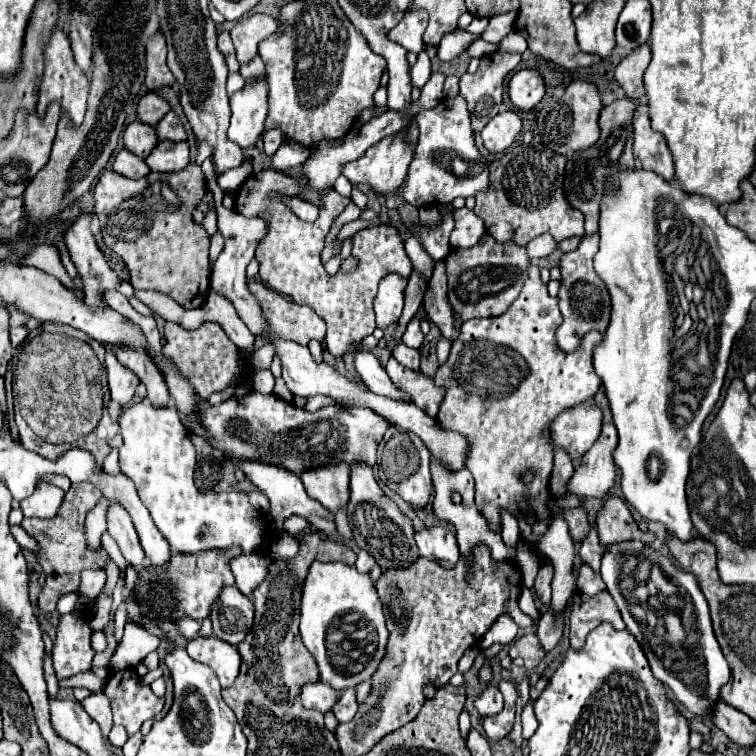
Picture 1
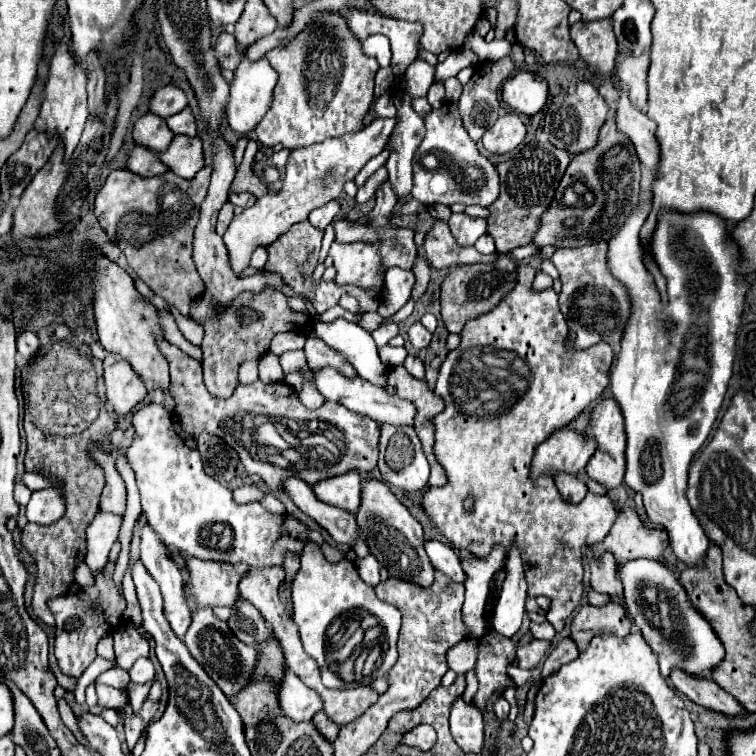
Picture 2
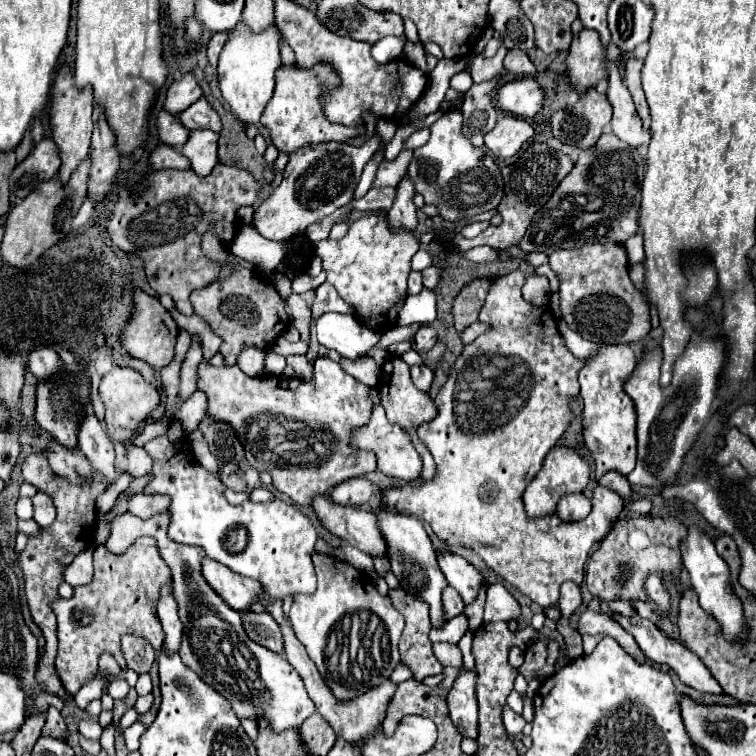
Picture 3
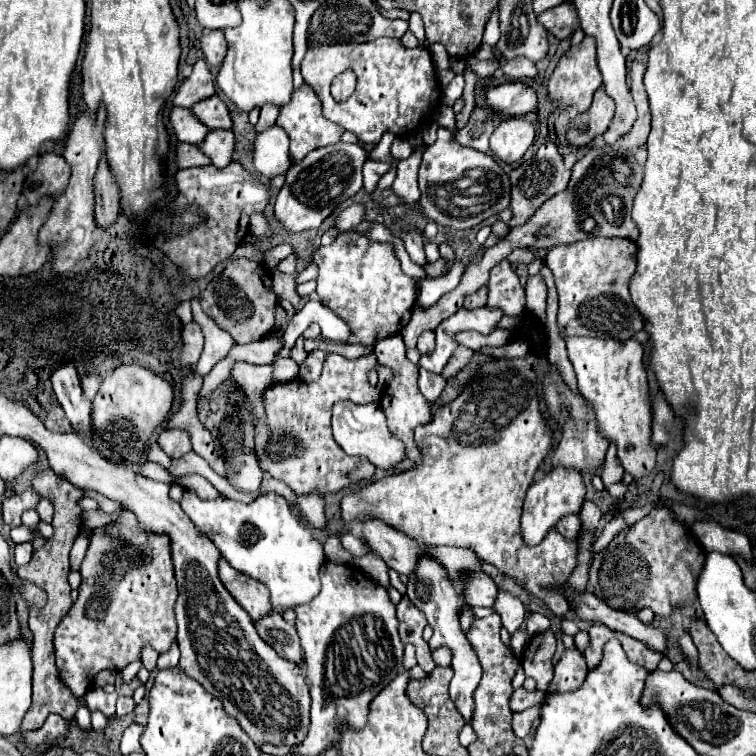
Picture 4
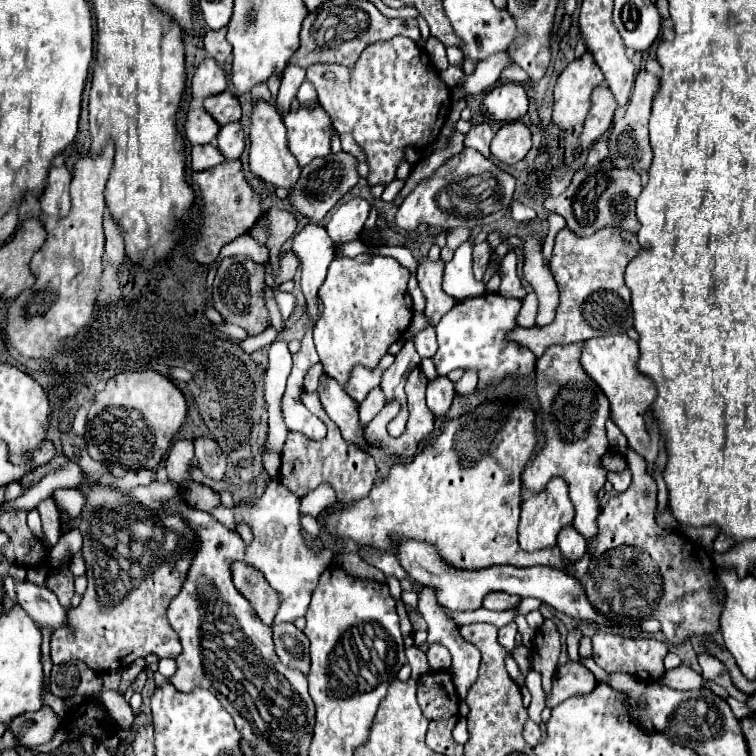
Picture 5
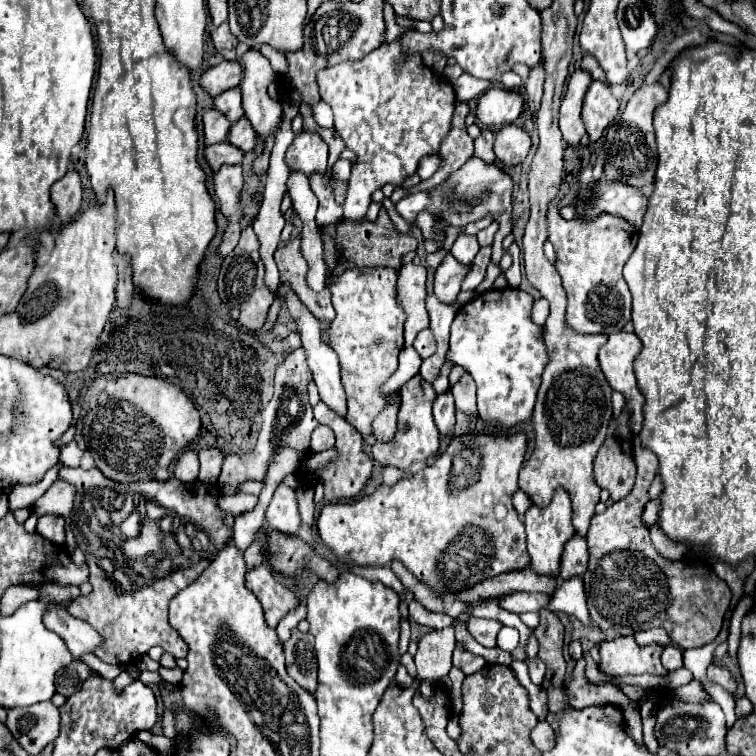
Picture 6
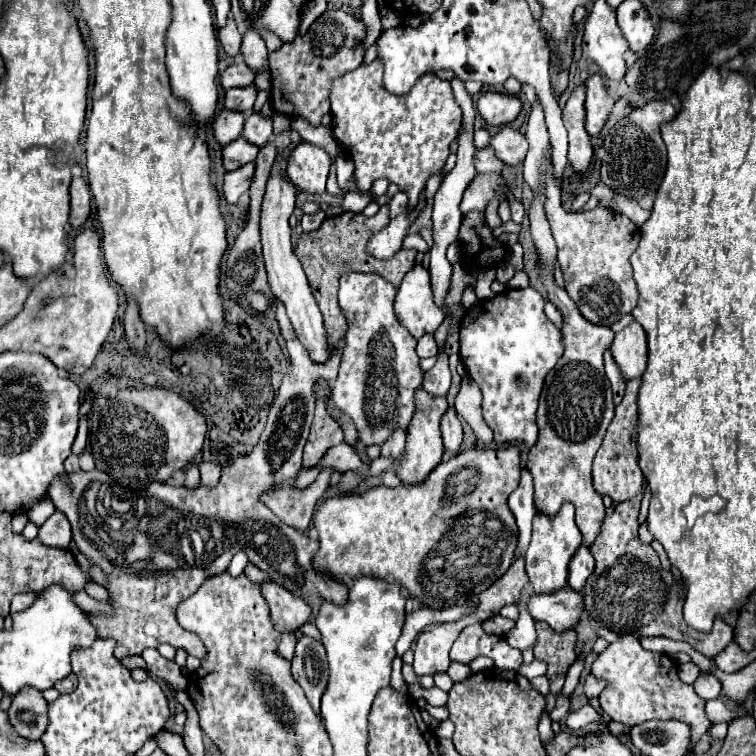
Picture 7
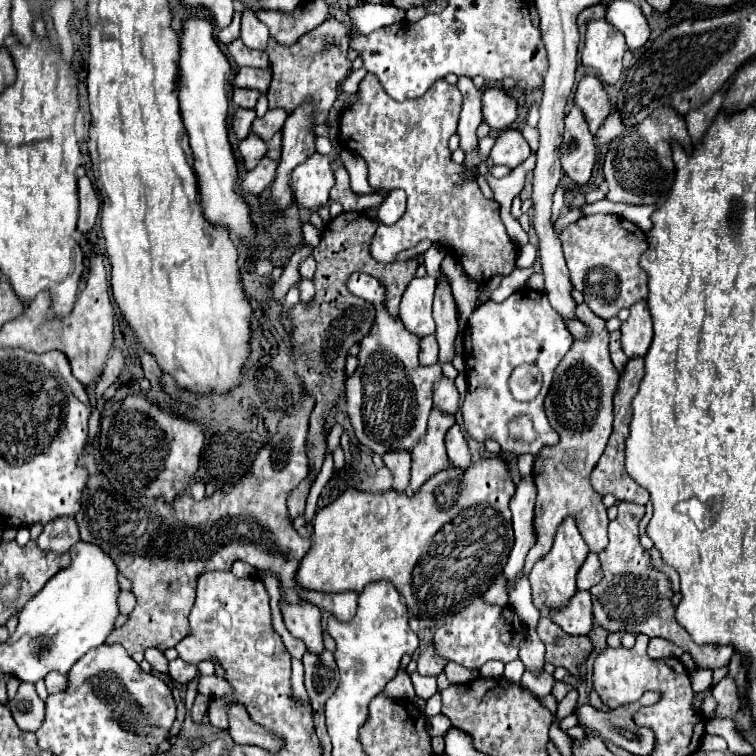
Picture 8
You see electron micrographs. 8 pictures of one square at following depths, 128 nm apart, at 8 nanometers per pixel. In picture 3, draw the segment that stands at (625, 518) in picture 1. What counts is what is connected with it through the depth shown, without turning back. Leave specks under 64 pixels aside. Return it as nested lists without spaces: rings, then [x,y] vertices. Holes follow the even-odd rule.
[[[674,516],[618,520],[588,558],[586,586],[590,594],[602,600],[644,600],[644,580],[650,572],[680,572],[680,540],[684,536],[686,526]]]

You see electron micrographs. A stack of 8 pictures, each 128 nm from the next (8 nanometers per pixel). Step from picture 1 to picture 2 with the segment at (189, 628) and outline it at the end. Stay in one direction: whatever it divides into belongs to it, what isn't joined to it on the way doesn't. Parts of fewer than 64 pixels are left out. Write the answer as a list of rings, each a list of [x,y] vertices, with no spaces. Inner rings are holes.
[[[150,526],[140,530],[140,558],[152,578],[160,584],[164,596],[164,616],[168,618],[174,634],[184,638],[188,624],[192,622],[192,608],[184,598],[184,578],[172,556],[168,556],[166,546]]]

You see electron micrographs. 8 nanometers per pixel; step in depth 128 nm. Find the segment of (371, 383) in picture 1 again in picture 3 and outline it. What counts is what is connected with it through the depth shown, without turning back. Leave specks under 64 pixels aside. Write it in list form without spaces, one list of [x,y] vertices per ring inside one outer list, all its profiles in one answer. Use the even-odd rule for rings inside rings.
[[[330,312],[316,320],[316,338],[322,346],[336,350],[342,358],[358,360],[368,356],[370,348],[378,344],[380,332],[364,328],[364,324],[352,314]]]

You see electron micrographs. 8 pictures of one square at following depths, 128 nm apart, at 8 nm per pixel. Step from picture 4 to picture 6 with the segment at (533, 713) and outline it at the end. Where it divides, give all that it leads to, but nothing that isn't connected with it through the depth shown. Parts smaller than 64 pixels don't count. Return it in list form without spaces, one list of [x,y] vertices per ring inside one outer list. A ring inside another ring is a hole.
[[[540,720],[540,722],[536,724],[536,728],[530,732],[530,738],[532,738],[532,744],[534,744],[540,752],[550,750],[550,748],[554,746],[554,742],[556,742],[554,730],[552,730],[550,724],[544,722],[544,720]]]

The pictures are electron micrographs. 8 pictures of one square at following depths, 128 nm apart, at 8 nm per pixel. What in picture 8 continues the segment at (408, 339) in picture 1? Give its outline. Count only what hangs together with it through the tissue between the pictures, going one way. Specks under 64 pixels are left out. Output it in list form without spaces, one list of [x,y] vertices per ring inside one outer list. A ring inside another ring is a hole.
[[[424,336],[420,346],[420,364],[436,364],[438,362],[438,348],[436,348],[436,336]]]

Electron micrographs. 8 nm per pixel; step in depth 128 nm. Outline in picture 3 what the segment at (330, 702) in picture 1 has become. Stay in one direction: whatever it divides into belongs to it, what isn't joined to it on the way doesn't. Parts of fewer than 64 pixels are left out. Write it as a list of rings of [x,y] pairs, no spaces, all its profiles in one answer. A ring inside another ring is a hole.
[[[130,513],[118,516],[112,521],[106,548],[114,554],[122,554],[136,538],[154,536],[162,560],[172,570],[172,584],[180,608],[180,618],[184,624],[184,636],[180,646],[180,658],[188,668],[192,668],[206,684],[220,692],[232,706],[238,718],[258,720],[260,716],[272,718],[274,732],[284,732],[288,728],[300,728],[300,724],[314,714],[314,704],[298,676],[298,672],[288,664],[282,654],[270,652],[254,644],[240,622],[240,612],[224,604],[224,600],[206,584],[200,574],[200,560],[204,550],[196,546],[176,544],[166,536],[168,514],[156,514],[150,520],[142,520]]]

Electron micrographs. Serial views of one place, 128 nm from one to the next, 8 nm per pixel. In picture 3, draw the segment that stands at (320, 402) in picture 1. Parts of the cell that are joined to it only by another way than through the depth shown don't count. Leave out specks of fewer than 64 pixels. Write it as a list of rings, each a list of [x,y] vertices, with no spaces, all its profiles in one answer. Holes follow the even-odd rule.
[[[286,356],[286,364],[288,364],[290,368],[294,368],[296,378],[300,378],[300,380],[312,380],[314,368],[312,368],[312,364],[308,362],[306,356]]]

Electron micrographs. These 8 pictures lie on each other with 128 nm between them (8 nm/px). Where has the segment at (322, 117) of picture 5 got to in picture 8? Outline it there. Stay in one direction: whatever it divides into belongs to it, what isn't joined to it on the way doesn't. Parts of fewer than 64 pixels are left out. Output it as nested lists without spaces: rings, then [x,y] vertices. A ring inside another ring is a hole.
[[[314,152],[304,164],[298,164],[292,172],[292,190],[296,204],[308,210],[318,210],[328,202],[328,192],[334,186],[334,170],[328,156]]]

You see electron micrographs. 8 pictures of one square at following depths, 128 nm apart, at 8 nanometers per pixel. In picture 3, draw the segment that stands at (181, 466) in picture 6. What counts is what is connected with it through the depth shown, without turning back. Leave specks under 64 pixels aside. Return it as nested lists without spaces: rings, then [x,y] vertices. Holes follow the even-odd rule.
[[[194,392],[194,396],[188,398],[188,402],[184,402],[174,418],[174,424],[170,426],[170,440],[176,442],[180,438],[184,438],[188,432],[196,430],[200,420],[206,416],[206,408],[208,408],[208,400],[204,398],[206,394],[202,392]]]

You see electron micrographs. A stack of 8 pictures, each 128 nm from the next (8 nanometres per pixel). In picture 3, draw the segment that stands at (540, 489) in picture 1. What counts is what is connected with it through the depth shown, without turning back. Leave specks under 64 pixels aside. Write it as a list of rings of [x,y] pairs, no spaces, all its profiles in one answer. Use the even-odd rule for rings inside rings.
[[[522,270],[494,278],[486,304],[478,316],[478,322],[488,324],[490,330],[480,334],[472,344],[464,346],[448,374],[446,384],[434,398],[438,416],[418,426],[420,440],[428,446],[436,460],[436,478],[424,482],[422,486],[406,484],[402,488],[386,490],[382,494],[382,504],[406,510],[422,522],[428,522],[432,532],[446,546],[464,546],[474,550],[500,578],[508,580],[532,602],[546,608],[558,602],[558,588],[562,582],[572,580],[578,586],[582,584],[582,568],[588,552],[608,534],[610,526],[622,512],[624,500],[616,492],[596,486],[592,512],[584,520],[562,522],[554,514],[540,516],[540,520],[528,520],[528,514],[524,512],[524,488],[532,482],[544,456],[560,440],[572,420],[570,400],[576,398],[578,372],[584,366],[584,360],[574,358],[568,348],[564,348],[564,338],[560,336],[550,308],[532,306],[522,298],[520,288],[524,282],[526,274]]]

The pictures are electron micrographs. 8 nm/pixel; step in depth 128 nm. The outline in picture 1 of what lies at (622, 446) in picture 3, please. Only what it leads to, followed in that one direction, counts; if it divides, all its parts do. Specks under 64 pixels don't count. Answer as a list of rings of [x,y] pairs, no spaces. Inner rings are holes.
[[[604,424],[596,444],[580,458],[580,466],[574,470],[572,480],[568,482],[568,494],[586,500],[604,498],[610,492],[616,478],[616,464],[612,460],[616,442],[618,432],[614,424]]]

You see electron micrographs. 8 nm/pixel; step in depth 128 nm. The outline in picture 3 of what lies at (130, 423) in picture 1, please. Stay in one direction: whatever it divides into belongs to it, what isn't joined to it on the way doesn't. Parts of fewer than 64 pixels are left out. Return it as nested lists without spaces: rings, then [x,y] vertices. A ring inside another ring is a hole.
[[[162,434],[146,442],[142,448],[154,462],[152,470],[148,472],[152,480],[144,486],[144,494],[170,496],[170,506],[166,510],[170,514],[168,538],[176,540],[178,544],[204,548],[208,558],[218,560],[242,576],[256,578],[272,598],[284,598],[286,594],[298,592],[312,594],[316,590],[312,554],[318,534],[302,510],[294,508],[294,504],[282,502],[280,498],[268,504],[228,504],[222,482],[196,462],[188,446],[188,438],[170,442],[168,434]],[[238,530],[246,532],[246,546],[242,550],[232,550],[228,546],[228,538],[232,536],[232,540],[236,540],[234,532]]]

